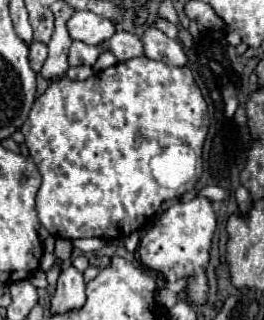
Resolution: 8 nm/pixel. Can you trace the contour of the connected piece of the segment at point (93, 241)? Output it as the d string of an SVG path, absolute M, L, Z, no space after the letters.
M81 238L81 240L75 240L73 246L77 250L81 250L83 254L89 254L89 252L101 250L105 246L105 240L101 240L101 238Z

